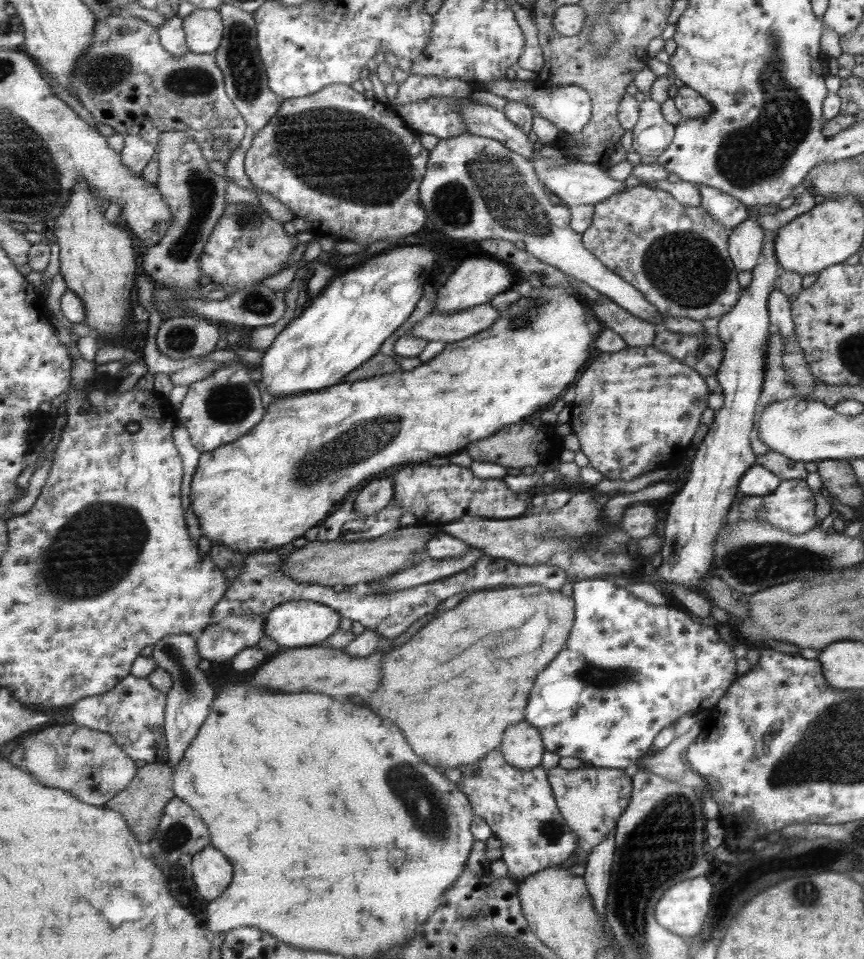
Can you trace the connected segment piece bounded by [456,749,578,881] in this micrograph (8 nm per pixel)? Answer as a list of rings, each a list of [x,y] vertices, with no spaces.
[[[497,751],[485,754],[476,763],[479,769],[473,776],[461,774],[461,781],[456,786],[469,799],[473,814],[481,817],[492,836],[499,840],[506,878],[521,881],[547,866],[568,865],[568,857],[578,848],[578,835],[571,833],[554,802],[545,768],[516,770]]]

